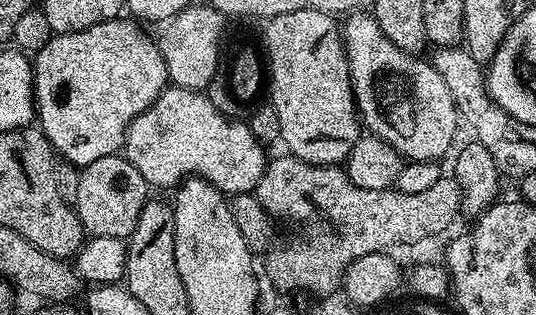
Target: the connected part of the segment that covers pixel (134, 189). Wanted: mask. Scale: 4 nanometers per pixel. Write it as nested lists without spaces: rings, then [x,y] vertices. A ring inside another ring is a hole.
[[[124,155],[95,159],[95,163],[80,170],[78,199],[75,204],[77,217],[90,238],[107,236],[127,239],[139,223],[139,215],[146,201],[150,200],[151,187],[135,171]]]

